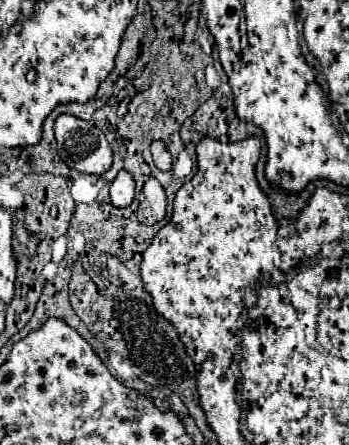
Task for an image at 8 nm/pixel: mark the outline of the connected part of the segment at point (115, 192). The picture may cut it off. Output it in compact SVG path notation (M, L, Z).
M119 171L115 181L111 183L111 203L115 207L127 207L133 201L135 195L135 183L133 177L127 171Z

